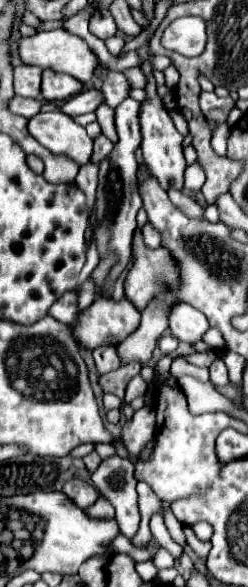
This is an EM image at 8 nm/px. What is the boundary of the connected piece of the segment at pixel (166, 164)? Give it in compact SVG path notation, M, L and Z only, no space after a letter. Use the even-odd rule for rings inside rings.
M149 44L141 46L135 50L137 56L141 58L141 70L143 74L147 76L147 86L145 86L145 92L147 92L147 100L141 102L141 116L139 116L139 124L141 124L141 152L143 152L143 160L149 168L149 172L159 180L161 188L163 190L181 190L183 188L183 170L185 170L185 158L183 158L183 136L177 132L177 128L173 126L159 94L157 94L157 84L155 84L155 78L153 78L153 64L151 64L151 58L153 58L153 52L149 48Z

